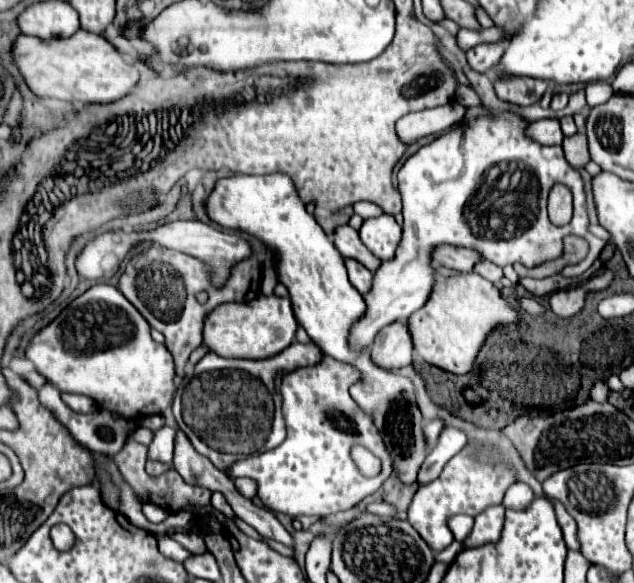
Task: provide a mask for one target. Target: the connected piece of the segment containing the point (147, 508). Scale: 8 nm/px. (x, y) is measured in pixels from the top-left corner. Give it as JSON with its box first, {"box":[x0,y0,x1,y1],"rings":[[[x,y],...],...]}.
{"box":[143,503,169,523],"rings":[[[143,503],[143,513],[151,523],[163,523],[169,517],[167,509],[163,509],[159,505],[153,505],[153,503]]]}

